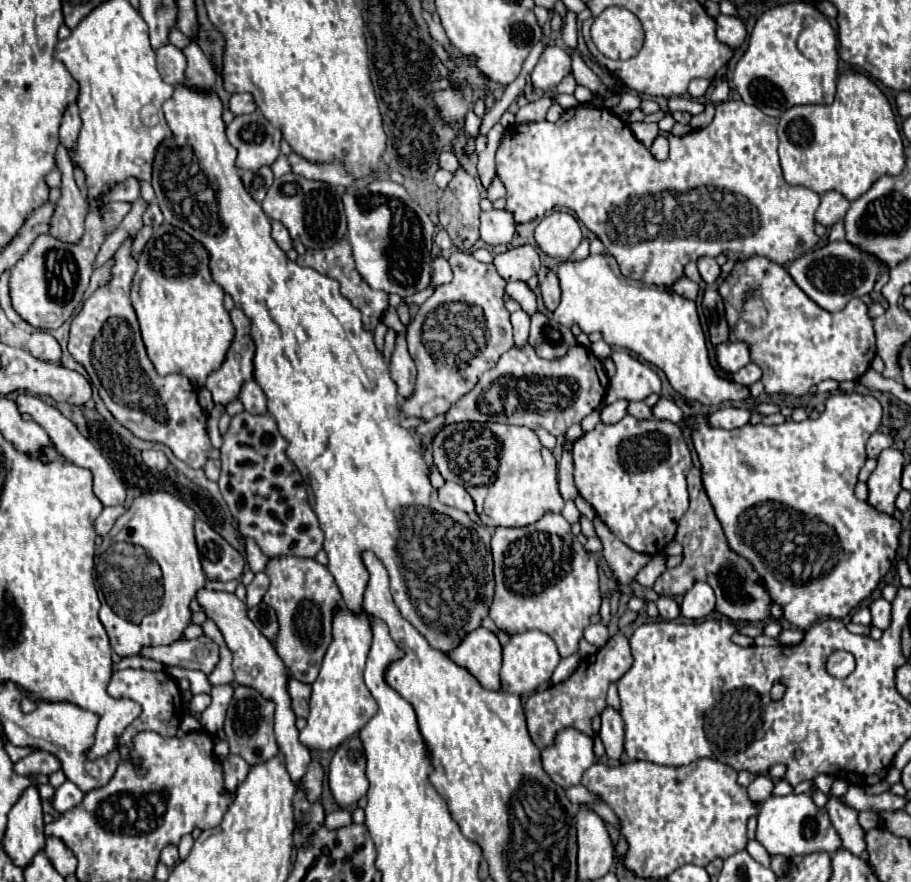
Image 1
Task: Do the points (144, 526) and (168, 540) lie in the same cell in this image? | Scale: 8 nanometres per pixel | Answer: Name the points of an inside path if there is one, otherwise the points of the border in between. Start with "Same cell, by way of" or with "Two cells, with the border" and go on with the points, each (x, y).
Same cell, by way of (142, 535)

